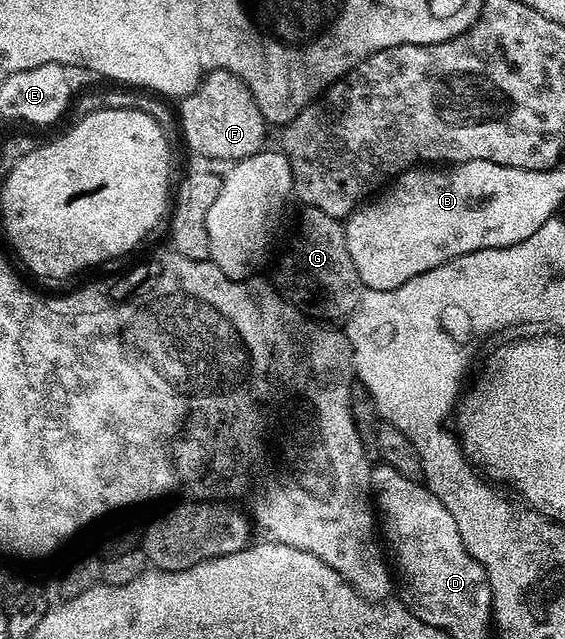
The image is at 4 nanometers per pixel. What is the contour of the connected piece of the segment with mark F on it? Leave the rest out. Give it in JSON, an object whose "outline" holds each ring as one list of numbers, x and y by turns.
{"outline":[[213,71,202,78,202,83,191,95,181,96,182,108,177,108,176,118,180,135,191,152,223,161,237,161,252,157,267,146,266,118,252,97,252,89,227,71]]}

